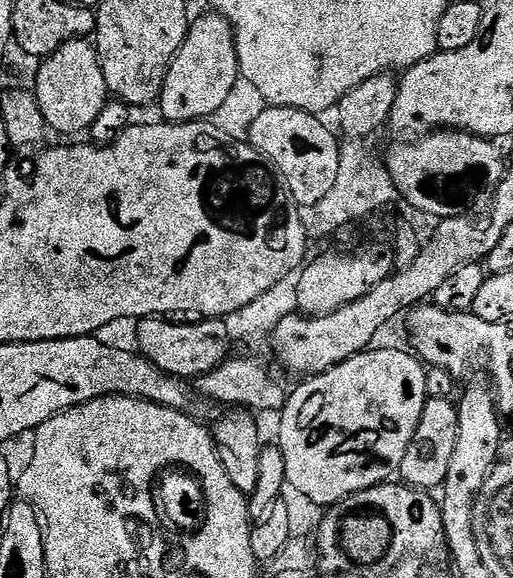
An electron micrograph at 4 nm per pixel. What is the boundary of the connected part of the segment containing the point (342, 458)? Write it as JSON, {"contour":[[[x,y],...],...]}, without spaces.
{"contour":[[[372,347],[357,355],[353,355],[345,363],[341,363],[321,375],[306,378],[306,380],[299,383],[299,386],[296,387],[295,394],[292,392],[286,398],[286,404],[281,410],[283,418],[279,421],[277,444],[280,451],[284,453],[287,483],[293,487],[297,487],[302,494],[307,495],[317,506],[330,507],[336,505],[337,502],[343,501],[347,497],[352,497],[355,493],[365,491],[369,487],[390,482],[398,474],[399,464],[401,463],[401,459],[405,459],[405,451],[417,431],[417,423],[421,419],[421,411],[428,399],[427,388],[425,387],[427,369],[422,360],[414,352],[408,351],[406,353],[405,349],[400,347],[395,350],[383,350],[378,347]]]}

